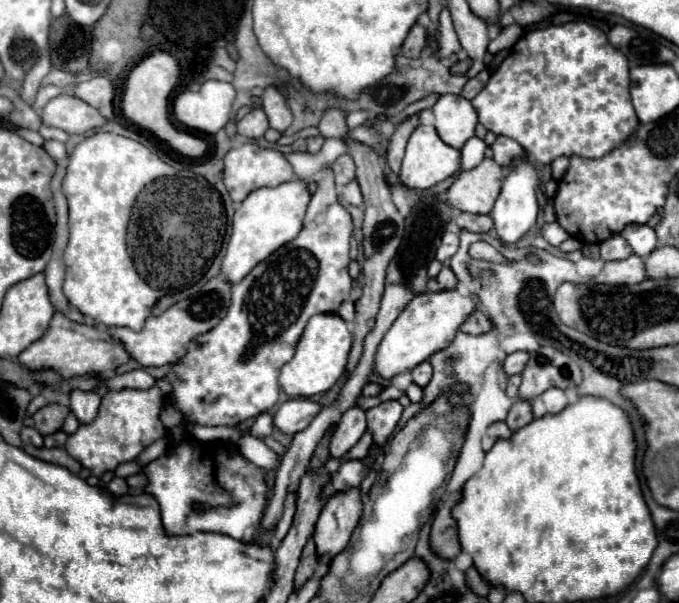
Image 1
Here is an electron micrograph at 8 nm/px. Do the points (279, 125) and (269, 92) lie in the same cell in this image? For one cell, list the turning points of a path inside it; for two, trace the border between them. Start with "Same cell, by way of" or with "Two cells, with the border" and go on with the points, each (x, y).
Same cell, by way of (268, 109)

